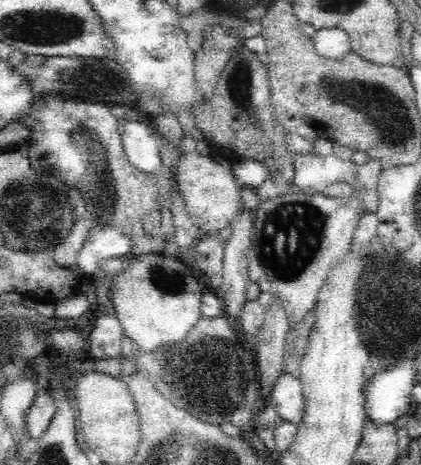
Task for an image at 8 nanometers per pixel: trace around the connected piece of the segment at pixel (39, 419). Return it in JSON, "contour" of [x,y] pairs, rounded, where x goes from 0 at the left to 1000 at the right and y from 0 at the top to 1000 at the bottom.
{"contour":[[[107,841],[90,845],[69,877],[59,920],[69,940],[93,946],[135,888],[131,860]]]}

